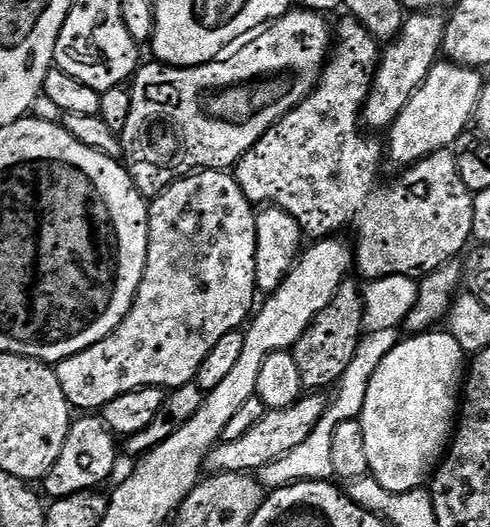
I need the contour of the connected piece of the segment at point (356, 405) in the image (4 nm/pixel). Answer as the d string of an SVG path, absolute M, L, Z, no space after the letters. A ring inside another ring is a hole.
M399 329L387 330L386 332L367 332L361 337L358 344L358 352L354 352L354 360L350 360L350 368L340 378L335 387L336 395L324 407L324 414L318 420L314 432L306 436L303 444L298 444L294 452L286 457L274 460L274 464L266 464L258 471L261 486L275 488L289 486L295 482L327 482L333 477L332 465L330 464L330 448L334 444L334 431L342 424L357 421L366 404L366 388L370 388L370 380L382 364L382 360L388 353L402 341Z

